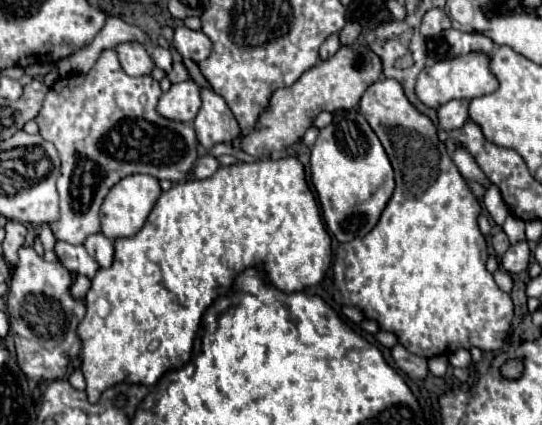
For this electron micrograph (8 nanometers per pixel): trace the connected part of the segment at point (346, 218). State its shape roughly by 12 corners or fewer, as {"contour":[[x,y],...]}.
{"contour":[[357,108],[333,112],[311,182],[339,242],[365,236],[395,188]]}

